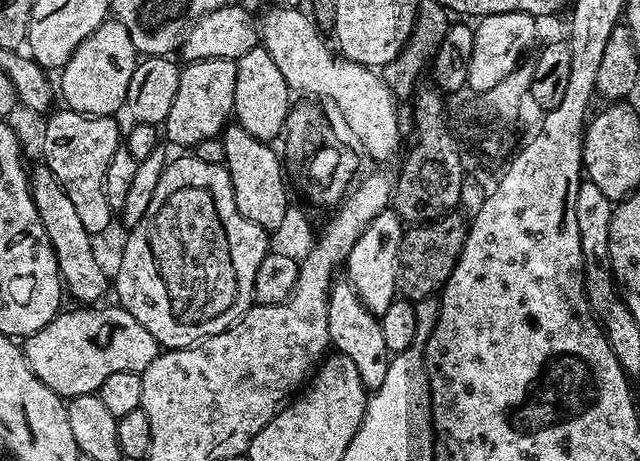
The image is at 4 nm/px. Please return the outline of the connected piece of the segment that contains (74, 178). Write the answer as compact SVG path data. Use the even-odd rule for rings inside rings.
M59 108L59 113L51 112L45 118L45 146L42 153L44 163L56 175L60 187L72 199L79 218L84 222L84 231L99 235L110 225L112 210L104 195L104 175L112 155L120 147L120 133L113 116L90 117L87 113L78 113L74 109Z

